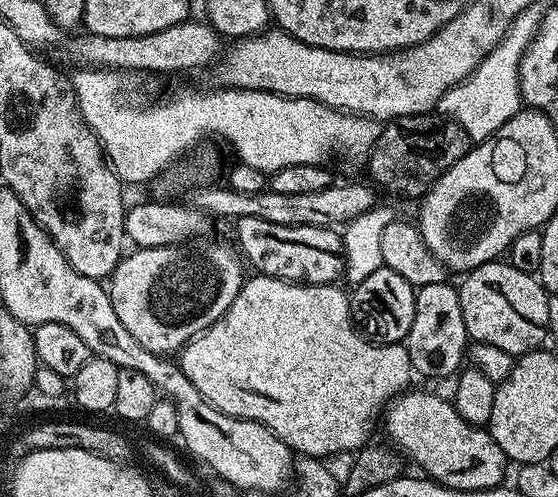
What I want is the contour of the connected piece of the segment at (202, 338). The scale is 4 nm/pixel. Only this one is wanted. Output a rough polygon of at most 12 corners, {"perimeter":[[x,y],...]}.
{"perimeter":[[244,279],[178,353],[299,456],[364,447],[410,385],[335,284]]}

